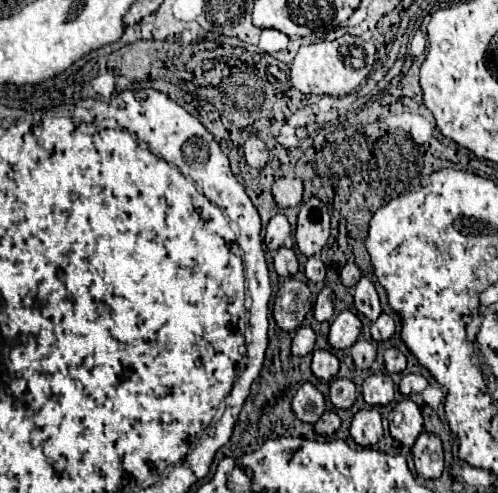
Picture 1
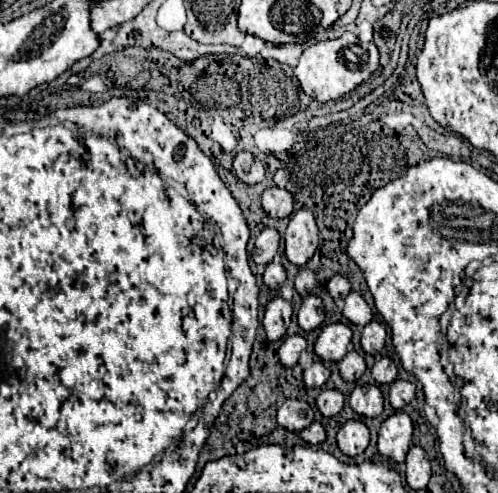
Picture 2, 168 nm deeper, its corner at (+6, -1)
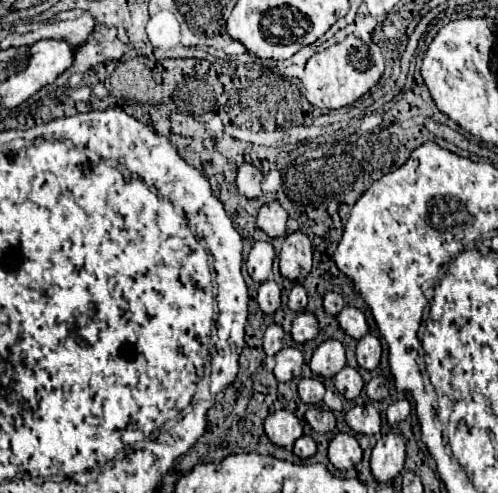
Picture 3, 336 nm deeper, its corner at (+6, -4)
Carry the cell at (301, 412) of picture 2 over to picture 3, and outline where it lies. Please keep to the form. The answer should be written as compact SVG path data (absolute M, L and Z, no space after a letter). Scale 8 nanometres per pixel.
M278 410L266 418L264 432L278 446L292 446L304 434L304 428L296 414L290 410Z

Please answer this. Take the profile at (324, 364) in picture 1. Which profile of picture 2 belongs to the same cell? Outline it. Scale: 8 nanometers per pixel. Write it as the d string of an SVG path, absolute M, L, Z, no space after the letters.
M316 361L316 363L312 363L312 365L304 371L302 381L306 383L306 387L316 389L316 387L322 387L322 385L328 381L328 377L330 377L330 371L328 371L320 361Z

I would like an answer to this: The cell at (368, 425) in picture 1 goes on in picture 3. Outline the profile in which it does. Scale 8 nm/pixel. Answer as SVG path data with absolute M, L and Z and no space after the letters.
M336 432L328 446L328 458L338 470L350 470L362 460L360 442L348 432Z

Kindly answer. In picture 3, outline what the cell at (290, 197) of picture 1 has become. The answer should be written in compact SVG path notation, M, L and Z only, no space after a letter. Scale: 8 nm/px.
M278 200L266 202L258 212L258 226L264 232L268 232L268 236L272 238L286 232L286 220L288 220L288 212L282 208Z

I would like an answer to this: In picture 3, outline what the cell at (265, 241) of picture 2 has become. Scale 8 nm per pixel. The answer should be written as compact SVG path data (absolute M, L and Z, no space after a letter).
M258 240L248 254L248 274L254 282L264 282L272 272L274 262L274 246L268 240Z

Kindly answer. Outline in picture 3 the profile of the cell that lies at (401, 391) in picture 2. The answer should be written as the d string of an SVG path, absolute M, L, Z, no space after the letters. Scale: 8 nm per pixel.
M406 398L392 402L392 404L388 406L388 410L386 410L386 418L388 418L388 424L390 424L390 426L400 424L402 420L406 420L408 414L410 414L410 402L408 402Z

